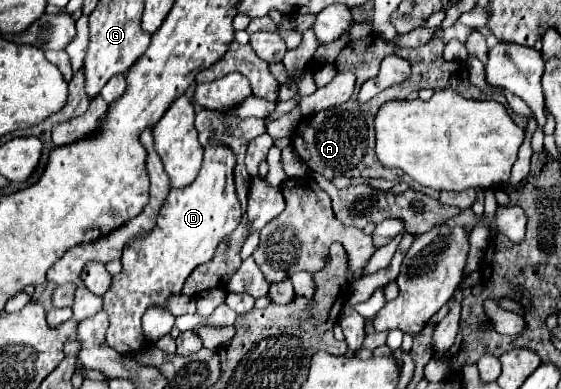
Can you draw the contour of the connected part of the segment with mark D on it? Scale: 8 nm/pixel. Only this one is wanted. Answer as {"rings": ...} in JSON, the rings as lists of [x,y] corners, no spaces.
{"rings":[[[208,142],[204,148],[204,164],[196,180],[184,188],[170,190],[158,220],[156,230],[140,240],[132,240],[124,248],[122,272],[112,278],[108,292],[102,296],[104,312],[110,318],[106,334],[108,346],[116,352],[138,352],[146,346],[140,318],[148,306],[166,306],[170,294],[180,294],[184,280],[198,266],[214,256],[218,242],[230,234],[242,216],[240,200],[234,186],[236,154],[224,142]]]}

